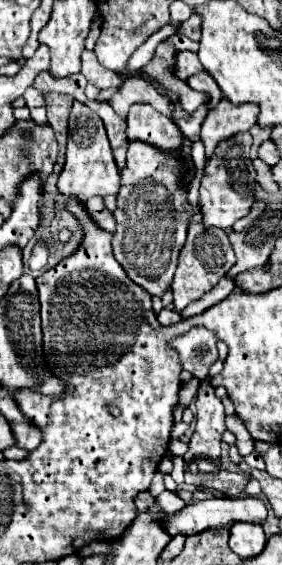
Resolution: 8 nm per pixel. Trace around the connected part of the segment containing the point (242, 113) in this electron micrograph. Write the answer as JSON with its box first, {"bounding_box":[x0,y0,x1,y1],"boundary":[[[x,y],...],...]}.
{"bounding_box":[201,98,257,158],"boundary":[[[225,98],[209,110],[201,126],[201,140],[205,144],[205,156],[209,158],[219,140],[229,138],[237,132],[249,130],[257,124],[257,104],[229,104]]]}

